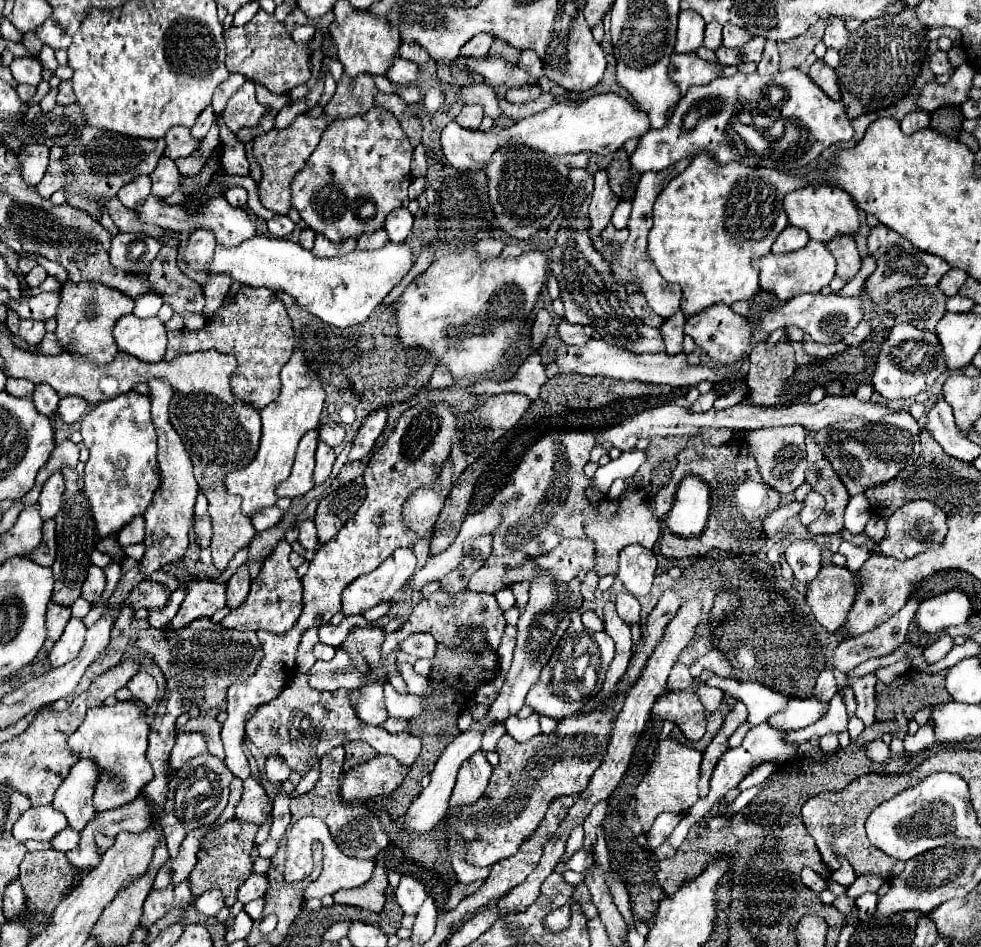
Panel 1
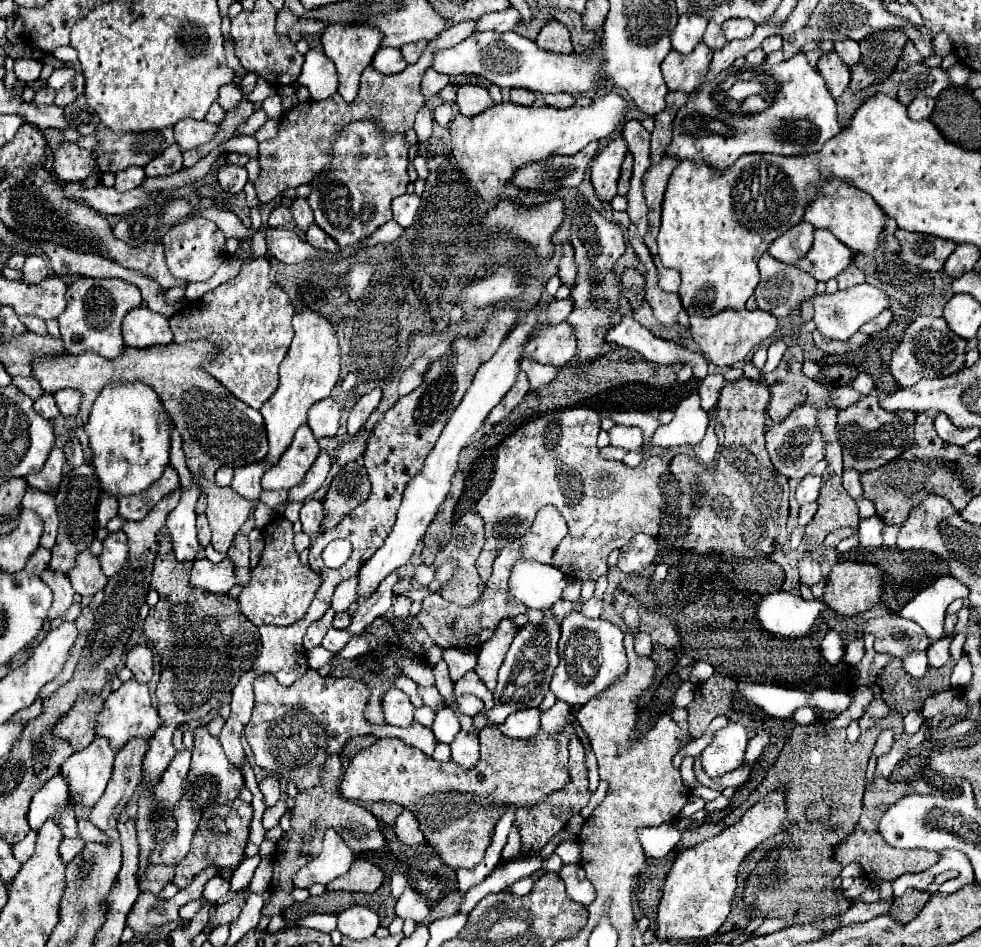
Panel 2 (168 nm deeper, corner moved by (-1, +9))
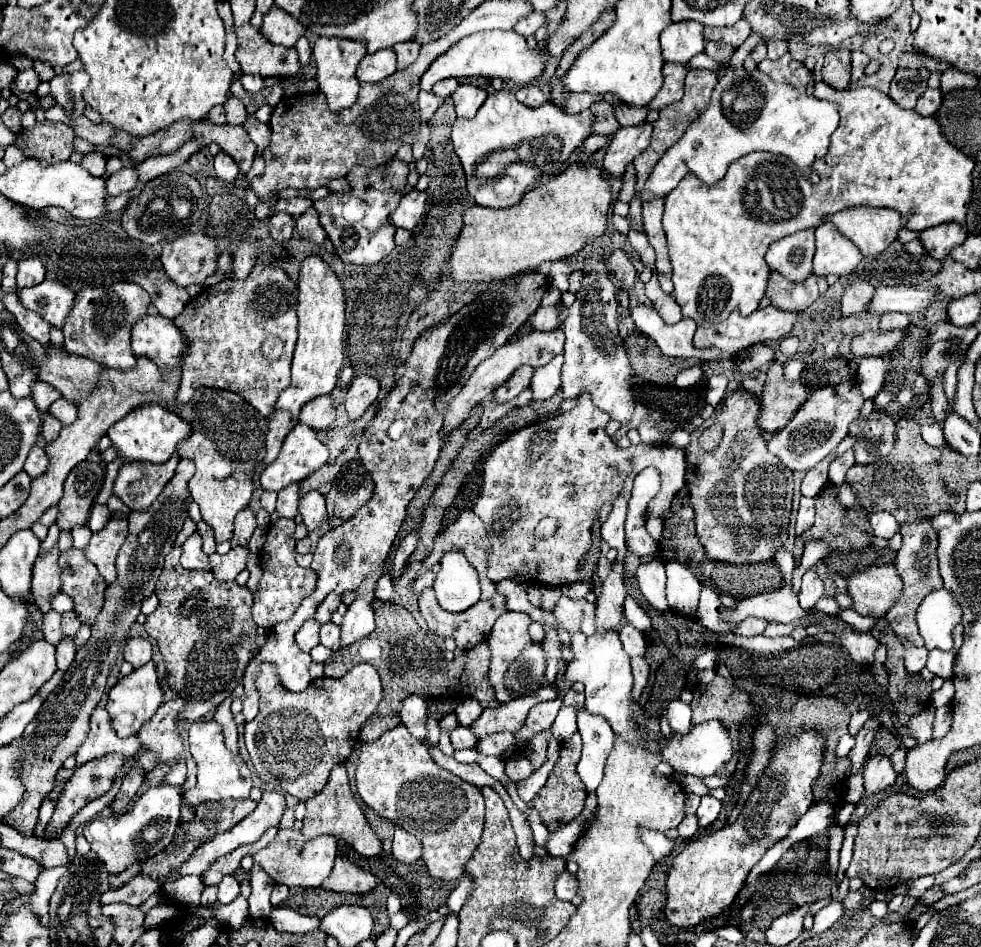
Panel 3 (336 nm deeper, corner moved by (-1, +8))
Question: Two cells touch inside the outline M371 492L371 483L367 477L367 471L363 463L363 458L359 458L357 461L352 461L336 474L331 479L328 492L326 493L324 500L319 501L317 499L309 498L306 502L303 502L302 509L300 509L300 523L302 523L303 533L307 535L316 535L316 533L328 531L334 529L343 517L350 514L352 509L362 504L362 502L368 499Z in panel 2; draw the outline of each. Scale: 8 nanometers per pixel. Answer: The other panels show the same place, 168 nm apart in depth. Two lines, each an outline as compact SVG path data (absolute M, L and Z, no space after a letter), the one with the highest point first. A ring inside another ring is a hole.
M363 458L352 461L331 479L328 492L323 500L325 515L321 521L321 530L334 529L343 517L350 514L352 509L368 499L371 492L371 483Z
M309 498L303 502L300 509L300 523L302 523L303 533L316 535L321 530L321 521L325 515L323 501Z

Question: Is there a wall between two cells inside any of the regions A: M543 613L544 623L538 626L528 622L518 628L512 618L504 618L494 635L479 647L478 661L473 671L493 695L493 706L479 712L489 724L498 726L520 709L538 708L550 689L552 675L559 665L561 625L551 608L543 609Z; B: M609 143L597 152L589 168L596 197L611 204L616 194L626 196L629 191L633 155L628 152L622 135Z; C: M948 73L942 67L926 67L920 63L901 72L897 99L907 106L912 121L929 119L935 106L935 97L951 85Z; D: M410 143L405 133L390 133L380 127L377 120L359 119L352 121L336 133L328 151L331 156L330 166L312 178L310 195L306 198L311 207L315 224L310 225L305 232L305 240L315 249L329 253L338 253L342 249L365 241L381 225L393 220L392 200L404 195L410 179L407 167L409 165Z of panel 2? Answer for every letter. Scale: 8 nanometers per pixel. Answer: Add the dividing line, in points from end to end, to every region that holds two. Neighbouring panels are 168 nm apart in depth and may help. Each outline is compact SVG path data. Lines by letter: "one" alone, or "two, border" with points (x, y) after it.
A: two, border (518, 628), (497, 670), (496, 683), (492, 692)
B: two, border (629, 152), (623, 158), (619, 168), (616, 181), (617, 193)
C: two, border (934, 98), (919, 95), (906, 105)
D: two, border (314, 224), (317, 224), (328, 234), (340, 250)

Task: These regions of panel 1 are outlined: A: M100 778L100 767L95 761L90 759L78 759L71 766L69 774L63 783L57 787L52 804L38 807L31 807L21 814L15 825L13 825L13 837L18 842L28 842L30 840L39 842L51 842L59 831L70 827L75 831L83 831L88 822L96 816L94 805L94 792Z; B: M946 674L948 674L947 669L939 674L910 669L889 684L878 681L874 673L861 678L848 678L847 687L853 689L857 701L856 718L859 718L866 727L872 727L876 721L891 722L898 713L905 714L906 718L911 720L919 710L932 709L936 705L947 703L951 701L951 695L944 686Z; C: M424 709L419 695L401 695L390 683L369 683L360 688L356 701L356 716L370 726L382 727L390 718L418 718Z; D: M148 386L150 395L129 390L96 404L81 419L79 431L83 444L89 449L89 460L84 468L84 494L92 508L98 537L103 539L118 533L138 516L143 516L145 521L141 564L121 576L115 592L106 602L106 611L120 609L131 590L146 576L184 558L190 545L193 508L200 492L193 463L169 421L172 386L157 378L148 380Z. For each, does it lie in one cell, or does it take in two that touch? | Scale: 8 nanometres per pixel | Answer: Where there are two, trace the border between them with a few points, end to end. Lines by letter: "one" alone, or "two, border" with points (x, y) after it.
A: two, border (51, 804), (66, 818), (68, 826)
B: two, border (877, 680), (875, 685), (876, 720)
C: two, border (384, 685), (383, 698), (386, 710), (390, 716)
D: two, border (150, 395), (151, 421), (157, 437), (156, 460), (160, 474), (160, 483), (143, 515)

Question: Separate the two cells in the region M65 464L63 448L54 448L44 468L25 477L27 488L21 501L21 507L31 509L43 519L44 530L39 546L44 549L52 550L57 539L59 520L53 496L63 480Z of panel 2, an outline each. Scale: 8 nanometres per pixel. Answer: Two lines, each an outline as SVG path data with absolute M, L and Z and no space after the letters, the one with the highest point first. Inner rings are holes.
M54 448L50 453L44 468L39 472L32 472L25 477L27 486L39 489L40 492L55 495L55 491L63 480L63 470L66 464L65 451L63 448Z
M27 486L21 501L22 508L31 509L43 519L44 530L39 546L52 550L57 539L59 520L53 495L40 492L39 489Z

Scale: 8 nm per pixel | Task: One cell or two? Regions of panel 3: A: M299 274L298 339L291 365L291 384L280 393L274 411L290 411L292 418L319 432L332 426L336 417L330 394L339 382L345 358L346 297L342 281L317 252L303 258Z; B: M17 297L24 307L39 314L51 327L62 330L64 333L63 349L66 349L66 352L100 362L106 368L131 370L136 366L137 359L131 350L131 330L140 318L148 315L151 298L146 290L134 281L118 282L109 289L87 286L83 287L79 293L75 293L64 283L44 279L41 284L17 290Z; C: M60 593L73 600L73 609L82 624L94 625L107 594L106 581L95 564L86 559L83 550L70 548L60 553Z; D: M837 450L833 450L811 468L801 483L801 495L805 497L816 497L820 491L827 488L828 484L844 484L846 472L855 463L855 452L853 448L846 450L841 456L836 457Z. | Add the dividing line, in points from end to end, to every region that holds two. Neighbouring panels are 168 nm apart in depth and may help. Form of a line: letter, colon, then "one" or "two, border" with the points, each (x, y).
A: two, border (329, 395), (323, 394), (309, 399), (299, 409), (297, 418)
B: two, border (77, 293), (74, 296), (74, 304), (65, 317), (62, 329)
C: one
D: two, border (836, 458), (828, 465), (829, 483)

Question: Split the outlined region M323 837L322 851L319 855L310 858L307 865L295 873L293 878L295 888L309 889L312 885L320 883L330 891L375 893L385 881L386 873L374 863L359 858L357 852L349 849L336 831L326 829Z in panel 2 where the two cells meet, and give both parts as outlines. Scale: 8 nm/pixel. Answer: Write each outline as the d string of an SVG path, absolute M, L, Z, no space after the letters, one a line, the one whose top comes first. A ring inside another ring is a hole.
M326 829L322 851L317 857L309 859L293 878L295 888L309 889L320 883L328 885L330 881L348 873L358 858L357 852L349 849L336 831Z
M358 857L348 873L330 881L325 887L330 891L372 894L378 890L386 877L386 873L374 863Z

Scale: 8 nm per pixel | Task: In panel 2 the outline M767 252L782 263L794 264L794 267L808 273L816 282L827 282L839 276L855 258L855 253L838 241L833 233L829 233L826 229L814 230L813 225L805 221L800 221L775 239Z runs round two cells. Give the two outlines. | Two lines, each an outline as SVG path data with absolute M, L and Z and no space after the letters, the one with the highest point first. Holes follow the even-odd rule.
M800 221L770 244L767 252L782 263L794 264L808 253L813 242L814 227Z
M818 229L814 230L808 253L796 261L794 267L808 273L816 282L827 282L839 276L854 258L855 253L838 241L833 233Z

